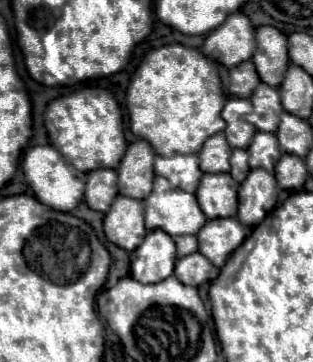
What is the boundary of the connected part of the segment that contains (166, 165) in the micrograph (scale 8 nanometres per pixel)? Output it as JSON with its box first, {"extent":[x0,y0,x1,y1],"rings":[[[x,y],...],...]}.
{"extent":[154,155,202,193],"rings":[[[156,155],[154,171],[156,175],[166,177],[172,187],[178,187],[188,193],[196,191],[198,181],[202,177],[202,171],[198,167],[198,155],[174,155],[174,157]]]}

